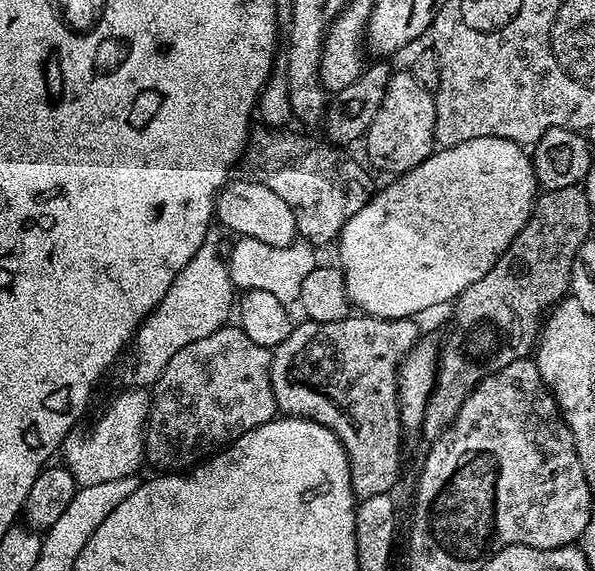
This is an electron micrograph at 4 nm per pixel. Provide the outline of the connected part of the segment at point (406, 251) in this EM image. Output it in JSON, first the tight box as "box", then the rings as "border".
{"box":[337,137,537,319],"border":[[[473,137],[473,141],[461,141],[461,145],[436,149],[421,165],[390,182],[388,187],[378,188],[371,200],[345,221],[337,240],[337,263],[345,277],[348,297],[362,314],[378,319],[419,317],[430,307],[458,299],[469,285],[481,281],[493,269],[499,254],[529,221],[537,198],[530,154],[520,144],[501,137]]]}

